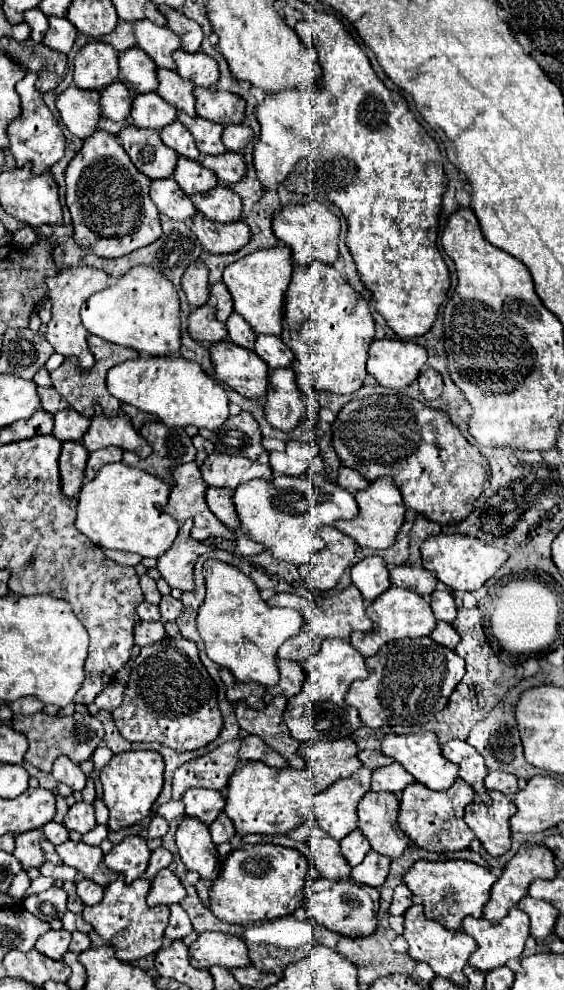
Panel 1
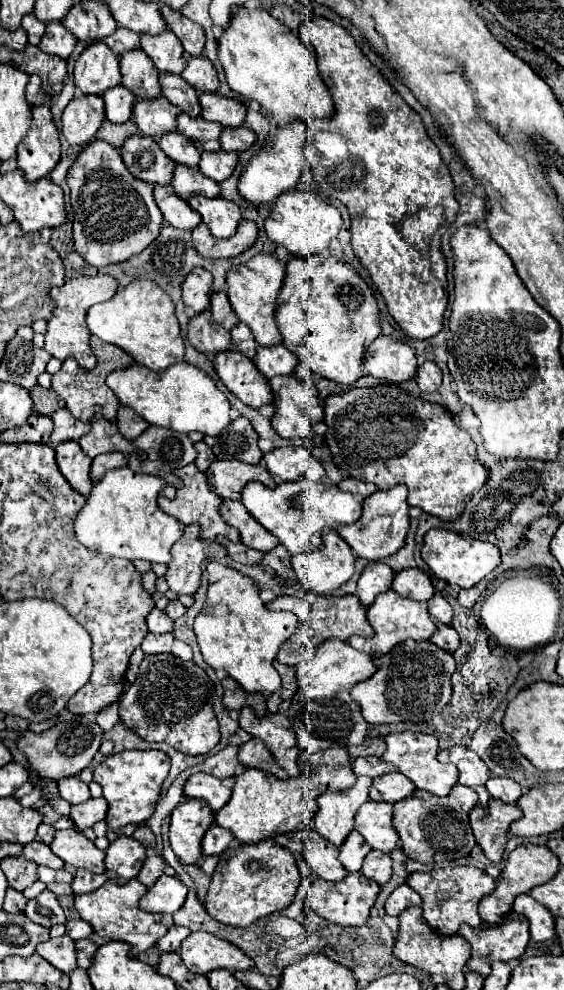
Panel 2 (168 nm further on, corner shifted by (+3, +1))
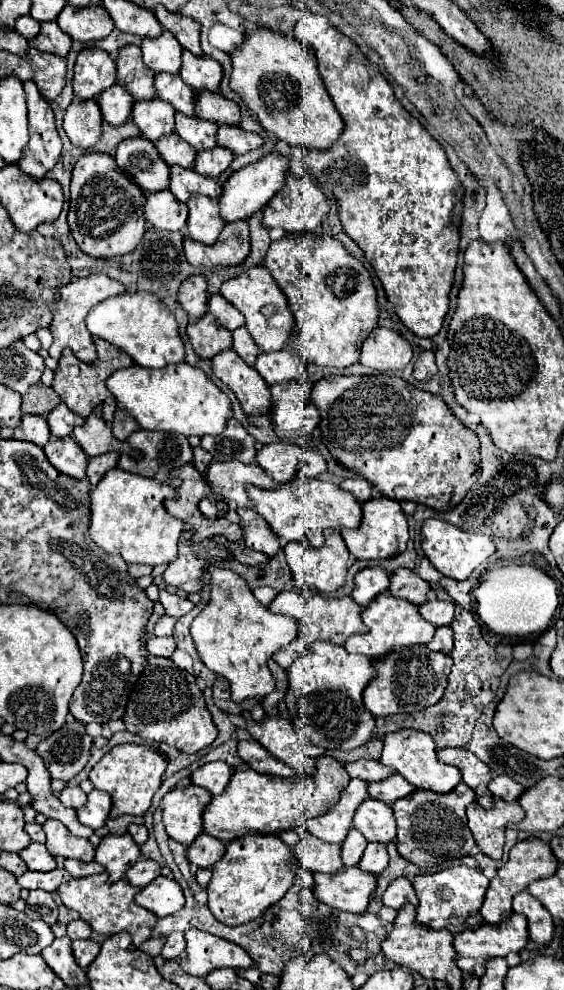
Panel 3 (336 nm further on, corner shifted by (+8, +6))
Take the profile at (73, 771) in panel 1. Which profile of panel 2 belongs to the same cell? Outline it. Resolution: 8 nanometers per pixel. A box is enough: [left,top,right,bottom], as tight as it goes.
[57,775,89,805]

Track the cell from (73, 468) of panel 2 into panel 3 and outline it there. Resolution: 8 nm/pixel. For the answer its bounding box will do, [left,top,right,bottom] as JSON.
[44,438,88,480]

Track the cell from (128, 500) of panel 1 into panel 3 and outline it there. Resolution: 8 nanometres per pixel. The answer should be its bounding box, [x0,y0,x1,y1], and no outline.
[90,468,184,564]

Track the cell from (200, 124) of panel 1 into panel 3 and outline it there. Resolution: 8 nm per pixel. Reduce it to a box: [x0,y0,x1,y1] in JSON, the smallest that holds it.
[176,114,218,152]

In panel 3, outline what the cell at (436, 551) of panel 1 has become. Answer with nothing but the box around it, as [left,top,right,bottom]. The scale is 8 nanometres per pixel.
[422,518,496,580]

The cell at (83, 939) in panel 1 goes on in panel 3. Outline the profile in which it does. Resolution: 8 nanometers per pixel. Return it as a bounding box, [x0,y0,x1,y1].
[72,940,100,970]

